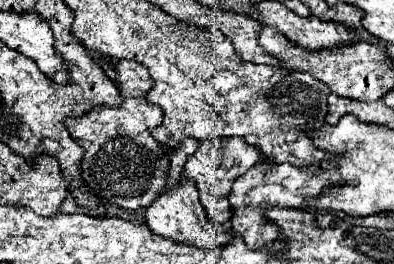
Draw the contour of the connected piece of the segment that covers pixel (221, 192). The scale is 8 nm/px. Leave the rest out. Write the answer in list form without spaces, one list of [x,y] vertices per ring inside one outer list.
[[[238,138],[224,140],[222,152],[218,156],[212,152],[212,146],[214,144],[208,142],[208,140],[198,146],[196,154],[188,158],[188,162],[186,162],[184,170],[182,170],[182,178],[196,184],[198,194],[200,194],[200,202],[206,208],[208,220],[212,224],[224,224],[224,222],[228,222],[232,218],[232,212],[230,212],[232,204],[228,200],[232,184],[234,184],[236,178],[240,178],[248,168],[252,168],[260,160],[260,152],[254,146],[244,144],[244,140],[238,140]]]

